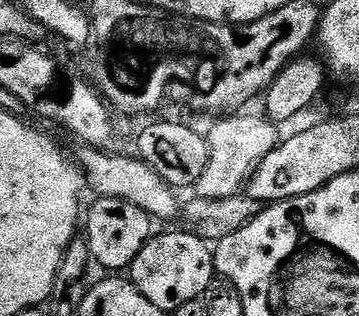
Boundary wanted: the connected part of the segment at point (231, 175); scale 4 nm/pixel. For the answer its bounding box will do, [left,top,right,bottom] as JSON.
[194,114,282,199]

